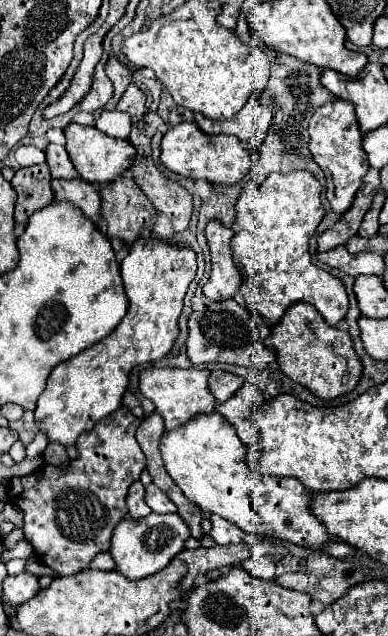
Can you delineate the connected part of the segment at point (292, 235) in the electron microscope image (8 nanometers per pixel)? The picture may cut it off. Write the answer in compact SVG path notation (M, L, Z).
M310 171L290 175L270 173L258 187L244 189L236 205L236 223L242 227L232 237L234 263L242 269L240 293L254 313L274 325L286 309L298 301L312 303L328 325L336 325L348 313L344 283L328 271L316 267L308 253L308 239L322 221L322 185Z

